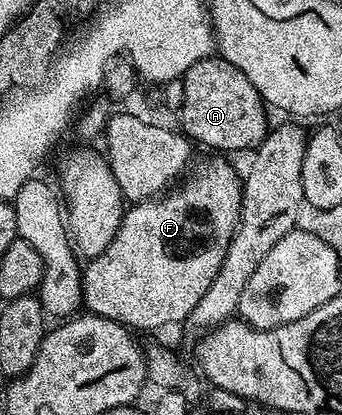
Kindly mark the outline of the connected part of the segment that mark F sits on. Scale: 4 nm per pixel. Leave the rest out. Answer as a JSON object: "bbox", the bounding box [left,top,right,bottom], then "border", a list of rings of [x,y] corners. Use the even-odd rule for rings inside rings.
{"bbox":[80,157,244,332],"border":[[[208,157],[212,158],[205,162],[197,161],[191,167],[190,173],[183,179],[184,186],[177,185],[163,196],[147,198],[145,202],[129,205],[125,209],[124,219],[120,221],[118,232],[114,240],[110,240],[106,252],[87,259],[80,275],[80,297],[87,313],[109,318],[133,331],[141,332],[160,330],[175,322],[183,323],[190,312],[194,312],[194,304],[206,296],[210,280],[214,280],[214,276],[218,276],[218,268],[222,268],[226,248],[240,222],[244,191],[241,175],[236,175],[235,168],[224,159],[227,157]]]}

